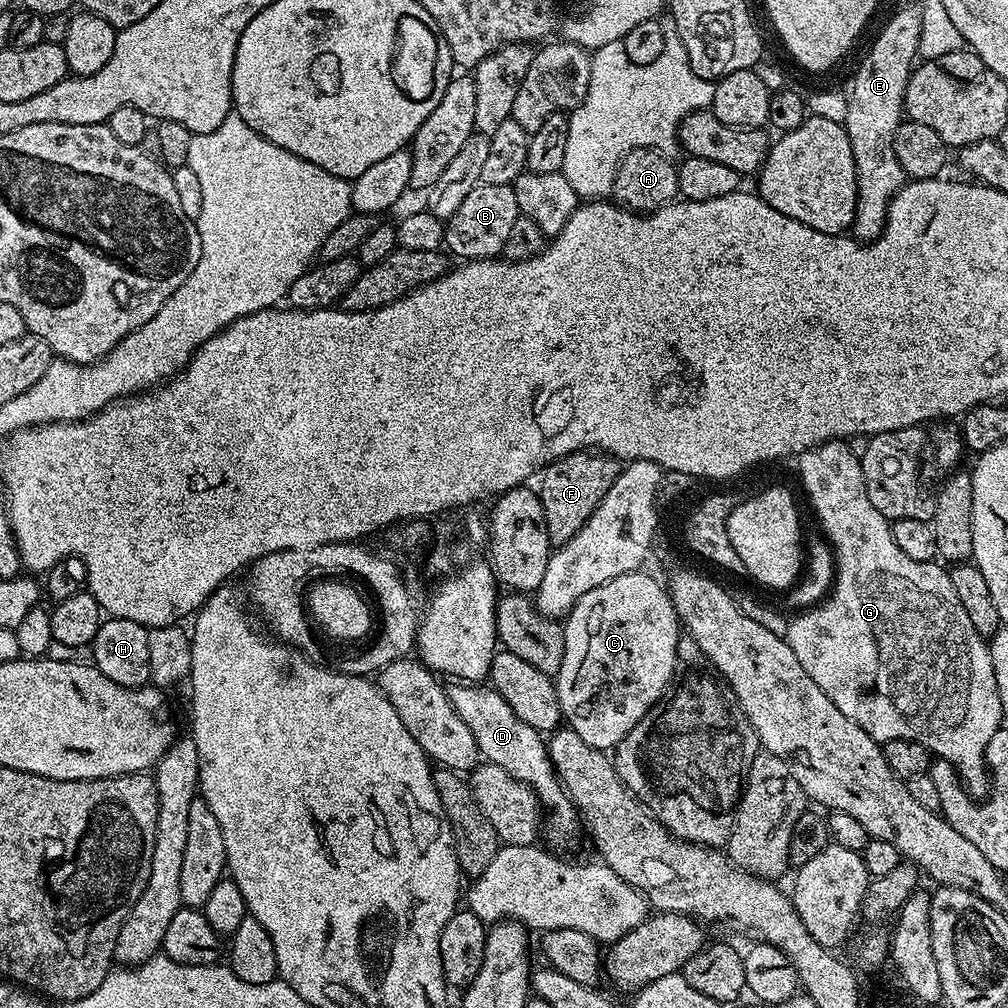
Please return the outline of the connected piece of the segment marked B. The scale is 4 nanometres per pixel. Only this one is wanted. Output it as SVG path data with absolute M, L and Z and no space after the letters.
M476 184L474 190L470 190L470 194L462 198L458 210L454 210L452 217L445 223L443 247L453 257L460 256L456 258L464 262L499 257L506 246L506 238L510 238L510 230L520 215L516 189L513 185Z

